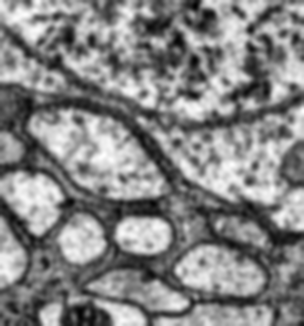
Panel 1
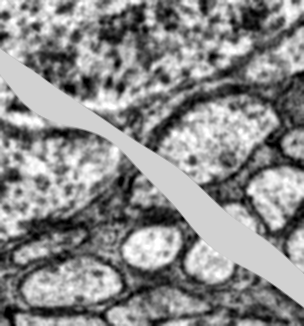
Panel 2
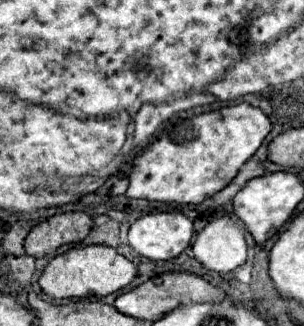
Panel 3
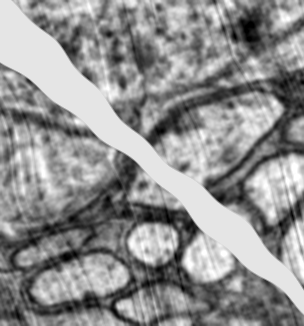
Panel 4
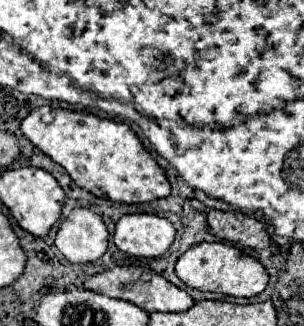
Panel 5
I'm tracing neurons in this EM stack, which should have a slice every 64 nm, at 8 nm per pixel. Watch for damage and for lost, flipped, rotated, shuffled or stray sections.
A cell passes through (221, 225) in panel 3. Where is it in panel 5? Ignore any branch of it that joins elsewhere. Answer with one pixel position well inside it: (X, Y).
(82, 238)

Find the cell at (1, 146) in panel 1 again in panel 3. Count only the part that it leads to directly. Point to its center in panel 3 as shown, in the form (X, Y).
(300, 147)

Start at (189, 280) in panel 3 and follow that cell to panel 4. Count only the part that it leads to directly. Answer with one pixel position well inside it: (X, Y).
(142, 308)

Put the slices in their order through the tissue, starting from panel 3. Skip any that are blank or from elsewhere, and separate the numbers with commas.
3, 4, 2, 1, 5

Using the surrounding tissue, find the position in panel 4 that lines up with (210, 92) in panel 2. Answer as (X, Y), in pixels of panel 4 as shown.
(204, 97)

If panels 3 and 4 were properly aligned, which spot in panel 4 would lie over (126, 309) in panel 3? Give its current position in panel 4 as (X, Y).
(124, 313)

